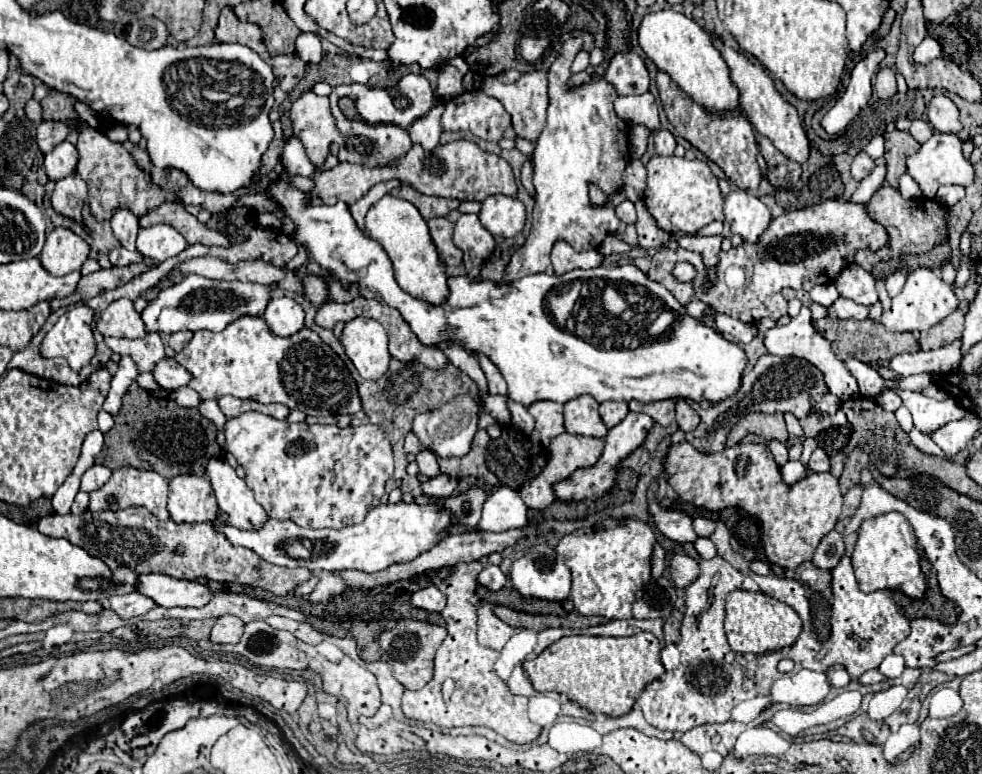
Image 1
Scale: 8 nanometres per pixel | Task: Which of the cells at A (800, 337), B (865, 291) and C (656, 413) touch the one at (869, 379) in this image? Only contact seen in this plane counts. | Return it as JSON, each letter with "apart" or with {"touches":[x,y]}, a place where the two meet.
{"A":{"touches":[853,374]},"B":"apart","C":"apart"}

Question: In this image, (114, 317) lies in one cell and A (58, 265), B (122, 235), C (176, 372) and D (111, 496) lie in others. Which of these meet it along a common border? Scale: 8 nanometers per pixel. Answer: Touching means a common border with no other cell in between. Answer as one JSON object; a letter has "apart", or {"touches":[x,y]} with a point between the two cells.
{"A":"apart","B":"apart","C":"apart","D":"apart"}

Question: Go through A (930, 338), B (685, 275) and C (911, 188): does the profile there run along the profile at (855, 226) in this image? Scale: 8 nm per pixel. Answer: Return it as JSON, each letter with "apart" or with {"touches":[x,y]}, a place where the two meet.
{"A":"apart","B":{"touches":[690,264]},"C":"apart"}

